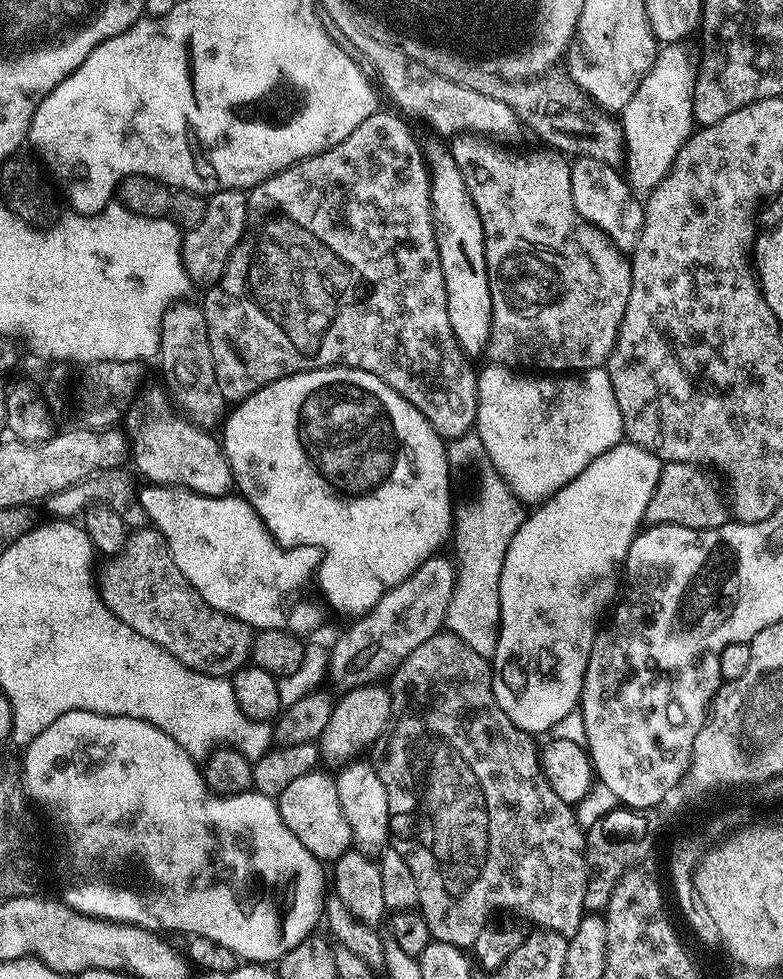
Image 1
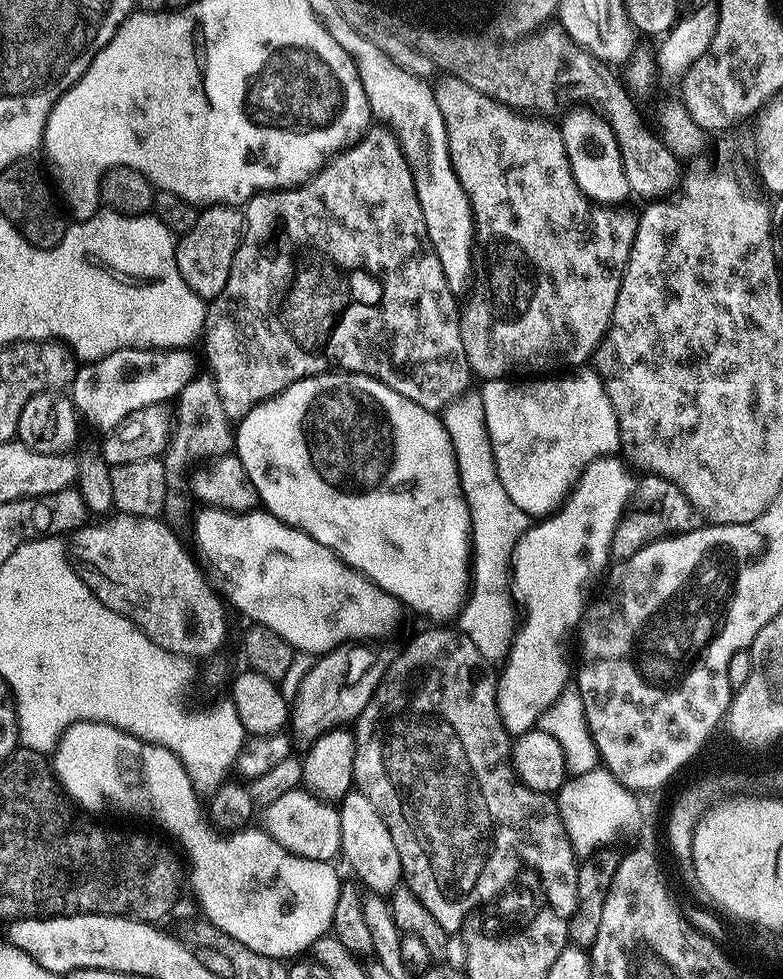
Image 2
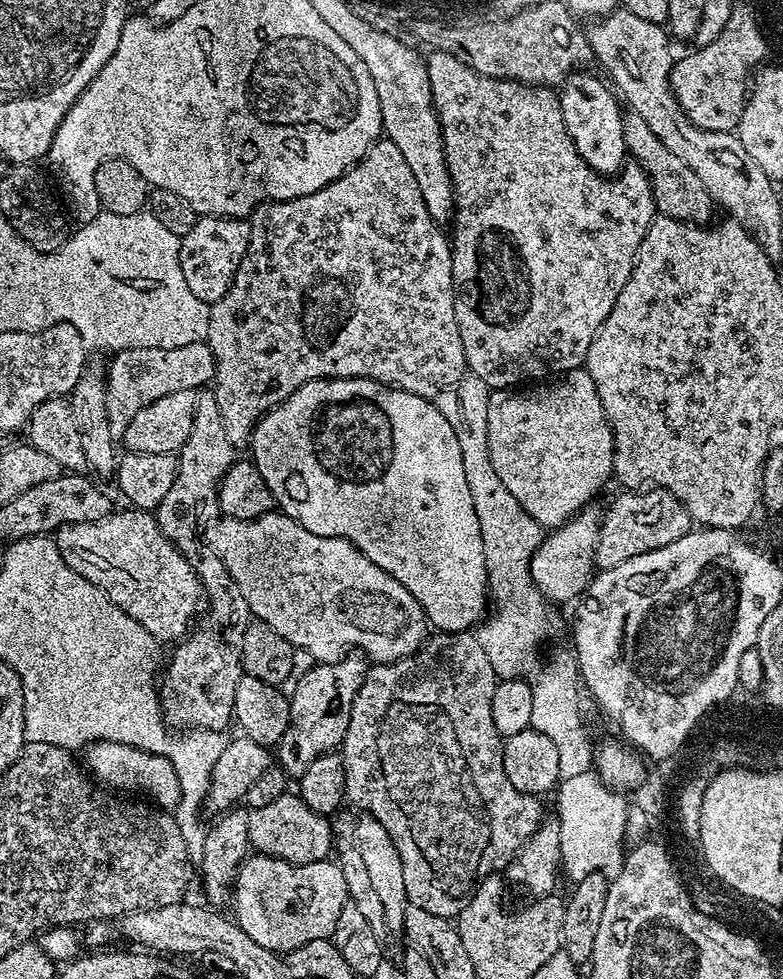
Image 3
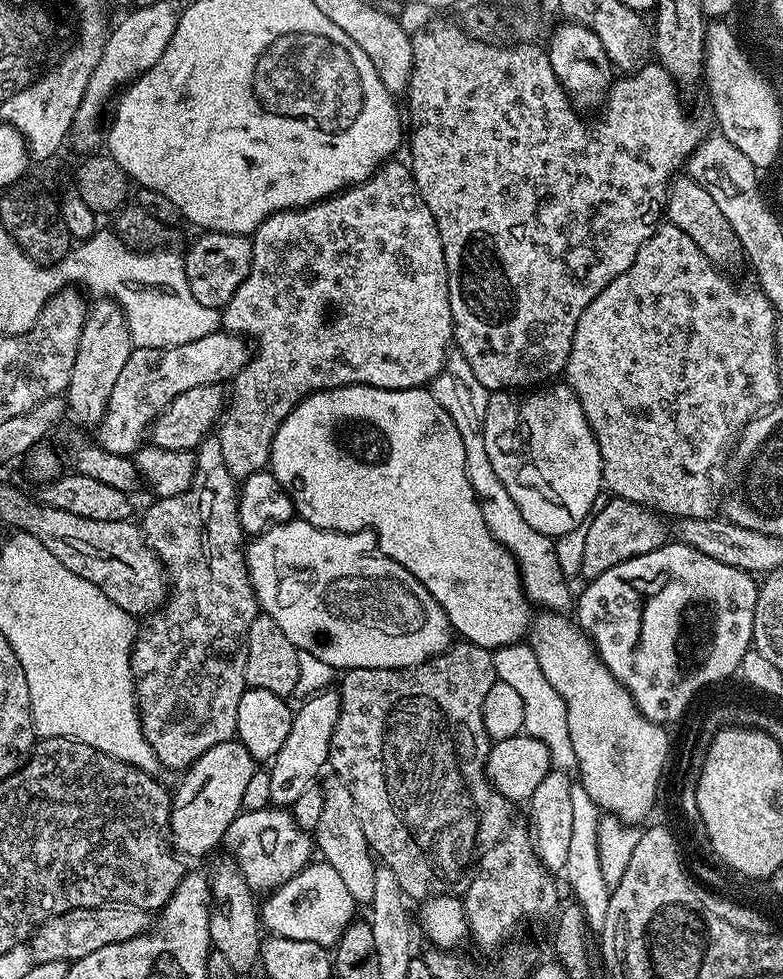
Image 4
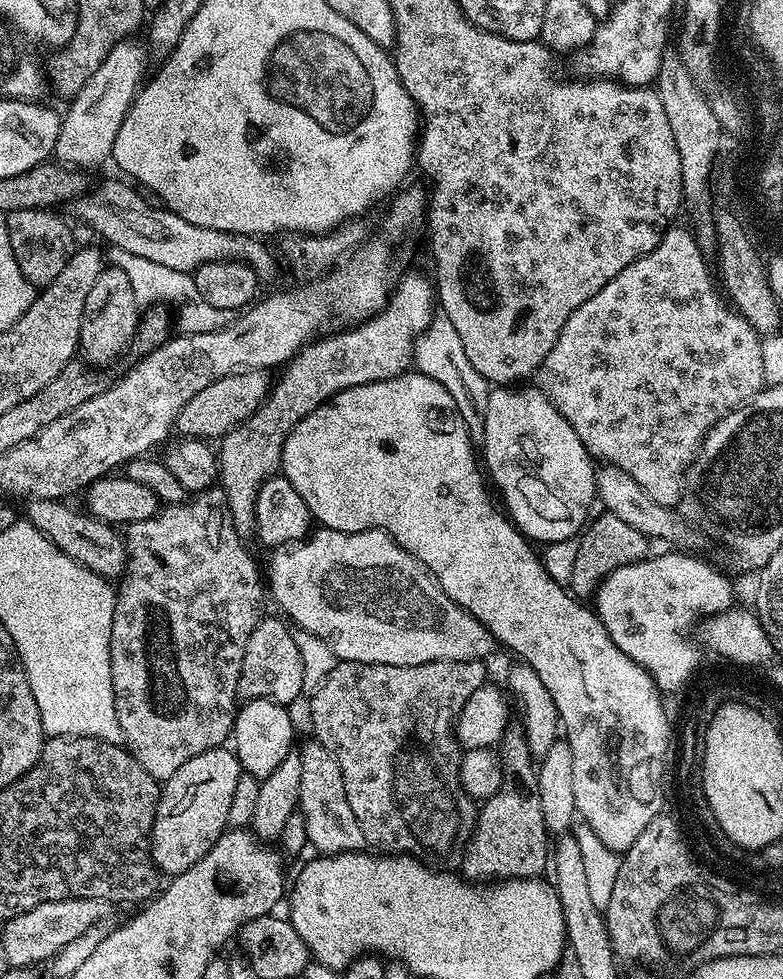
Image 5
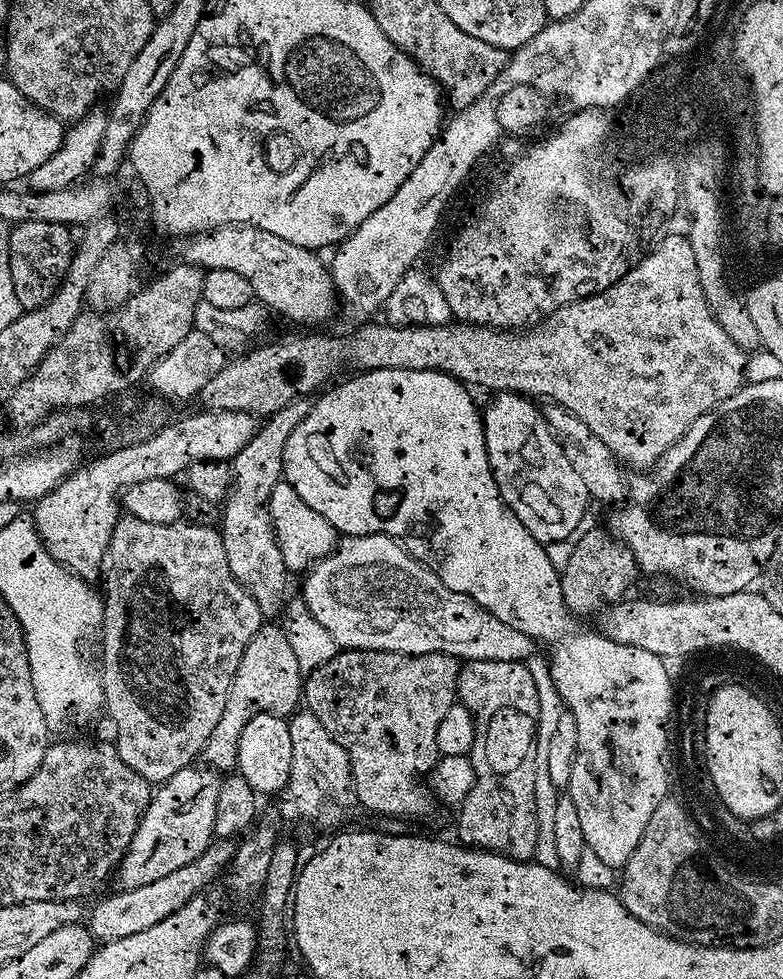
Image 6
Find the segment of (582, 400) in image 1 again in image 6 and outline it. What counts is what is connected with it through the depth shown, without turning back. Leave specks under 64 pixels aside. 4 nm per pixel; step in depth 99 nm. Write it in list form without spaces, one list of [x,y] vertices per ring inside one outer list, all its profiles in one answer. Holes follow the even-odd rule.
[[[497,392],[491,398],[493,400],[488,405],[483,405],[482,419],[484,421],[484,435],[486,436],[486,454],[490,458],[490,470],[494,474],[494,482],[498,482],[500,497],[508,503],[508,509],[519,518],[522,526],[526,526],[526,530],[530,530],[530,534],[534,534],[534,538],[539,540],[541,544],[547,546],[550,542],[558,542],[558,538],[566,538],[570,534],[570,530],[574,530],[574,526],[578,526],[582,514],[589,511],[590,497],[586,485],[583,484],[580,475],[574,471],[574,466],[570,466],[570,458],[566,458],[562,446],[549,430],[548,423],[544,420],[543,411],[539,407],[536,409],[532,405],[535,403],[528,396],[519,392]]]

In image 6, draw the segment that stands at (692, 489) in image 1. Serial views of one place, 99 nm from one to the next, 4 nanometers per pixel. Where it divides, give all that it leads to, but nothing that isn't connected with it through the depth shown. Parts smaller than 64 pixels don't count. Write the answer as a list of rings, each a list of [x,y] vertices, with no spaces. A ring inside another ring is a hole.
[[[597,526],[590,534],[582,534],[574,546],[574,551],[566,566],[559,569],[562,598],[573,617],[592,616],[603,613],[605,609],[629,595],[628,587],[638,577],[634,554],[621,540],[616,539],[607,527]]]

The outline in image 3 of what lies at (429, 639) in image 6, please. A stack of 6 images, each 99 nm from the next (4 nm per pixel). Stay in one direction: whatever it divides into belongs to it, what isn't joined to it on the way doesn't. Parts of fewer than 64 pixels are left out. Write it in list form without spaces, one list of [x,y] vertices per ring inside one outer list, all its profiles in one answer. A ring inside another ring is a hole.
[[[273,510],[267,512],[265,516],[258,517],[257,520],[217,519],[207,529],[206,542],[222,558],[226,570],[234,578],[238,590],[242,590],[242,598],[246,598],[249,613],[266,626],[270,626],[270,630],[278,630],[278,634],[282,634],[282,638],[286,638],[286,642],[290,642],[293,648],[301,648],[306,650],[306,654],[312,654],[316,662],[333,664],[355,650],[367,657],[369,661],[377,664],[392,664],[396,660],[413,656],[429,639],[428,615],[424,613],[418,598],[414,598],[414,594],[410,594],[410,590],[406,590],[406,586],[402,586],[402,582],[398,582],[398,578],[386,574],[386,570],[382,570],[382,566],[374,566],[374,562],[370,562],[370,558],[366,558],[366,554],[358,551],[348,540],[310,534],[310,530],[306,530],[298,521],[290,519],[279,510]]]

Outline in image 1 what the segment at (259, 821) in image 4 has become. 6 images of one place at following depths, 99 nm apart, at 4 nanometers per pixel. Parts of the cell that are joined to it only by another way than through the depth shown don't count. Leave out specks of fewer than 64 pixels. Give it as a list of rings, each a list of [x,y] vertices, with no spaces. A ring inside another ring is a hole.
[[[327,771],[302,774],[302,778],[290,782],[290,786],[282,790],[278,803],[282,822],[290,826],[294,838],[298,838],[298,842],[302,842],[302,846],[306,846],[306,850],[310,850],[310,854],[314,854],[317,860],[335,862],[353,847],[352,831],[346,823],[346,814],[342,814],[342,802],[338,802],[336,781]]]

